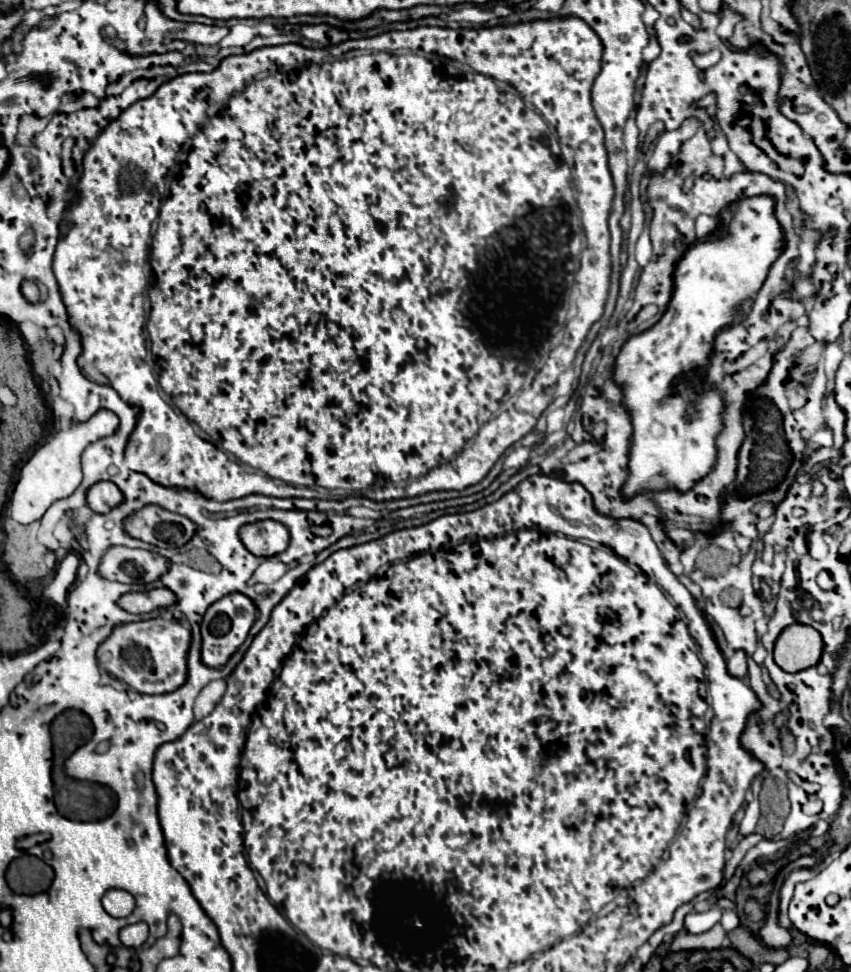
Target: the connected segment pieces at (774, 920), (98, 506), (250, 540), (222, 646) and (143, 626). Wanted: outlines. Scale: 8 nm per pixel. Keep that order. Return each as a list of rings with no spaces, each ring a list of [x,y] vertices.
[[[768,912],[766,924],[760,930],[760,938],[770,948],[786,948],[792,942],[790,932],[778,924],[778,912]]]
[[[98,482],[88,490],[86,496],[88,506],[98,512],[98,514],[106,514],[108,510],[120,506],[120,502],[124,502],[124,496],[120,494],[120,488],[112,482]]]
[[[262,520],[254,524],[246,524],[240,530],[240,538],[244,546],[260,558],[272,558],[288,548],[290,534],[288,528],[276,520]]]
[[[240,592],[228,594],[228,596],[220,598],[218,602],[214,602],[206,610],[204,620],[202,620],[202,626],[200,626],[202,628],[202,662],[206,666],[212,666],[212,668],[224,666],[228,662],[228,658],[248,638],[248,632],[250,632],[250,628],[256,622],[256,614],[258,614],[256,604],[246,594],[240,594]]]
[[[146,620],[132,622],[114,628],[114,632],[98,648],[98,664],[114,678],[126,682],[142,694],[170,694],[188,680],[188,652],[190,652],[190,630],[180,622],[172,620]]]

